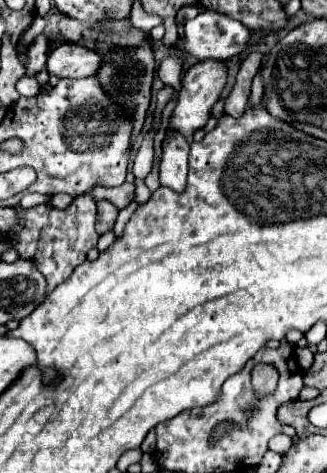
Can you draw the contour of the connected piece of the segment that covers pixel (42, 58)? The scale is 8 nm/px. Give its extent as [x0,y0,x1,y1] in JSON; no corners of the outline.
[26,34,48,76]

